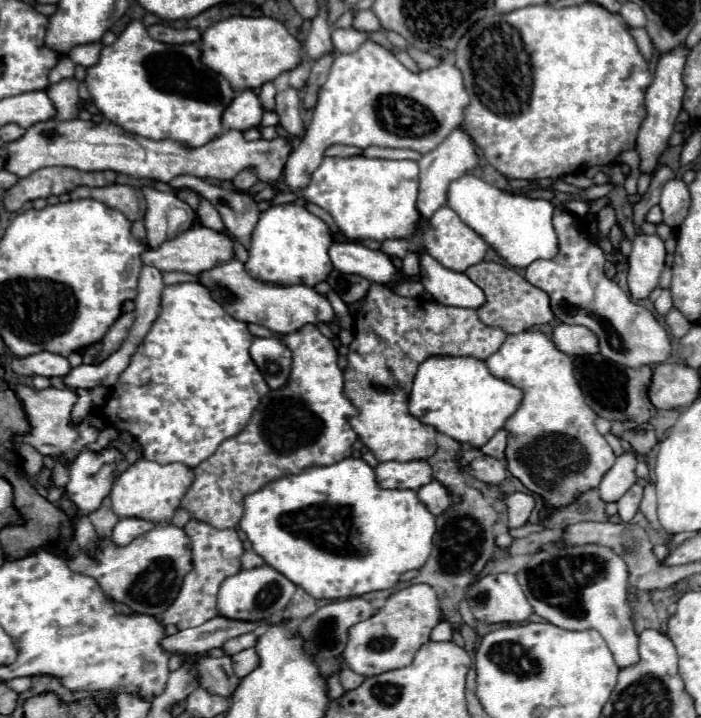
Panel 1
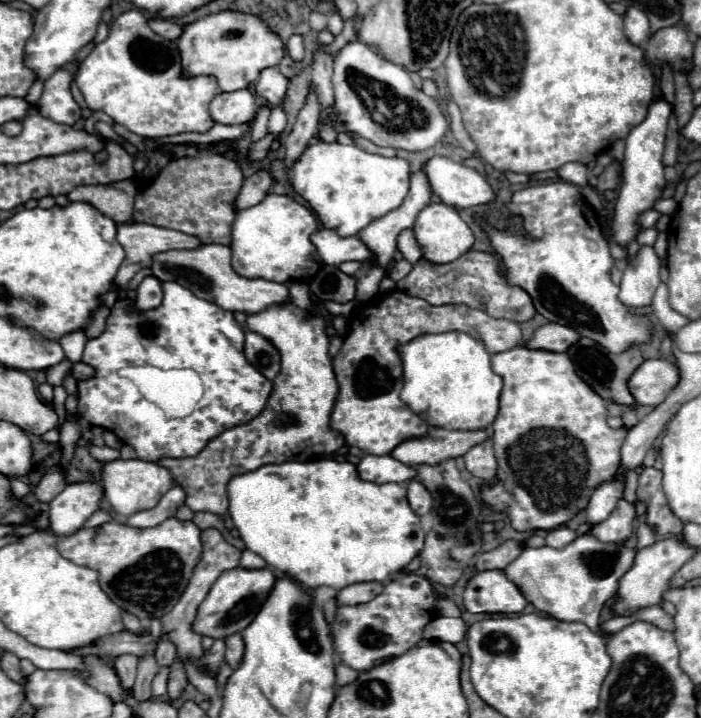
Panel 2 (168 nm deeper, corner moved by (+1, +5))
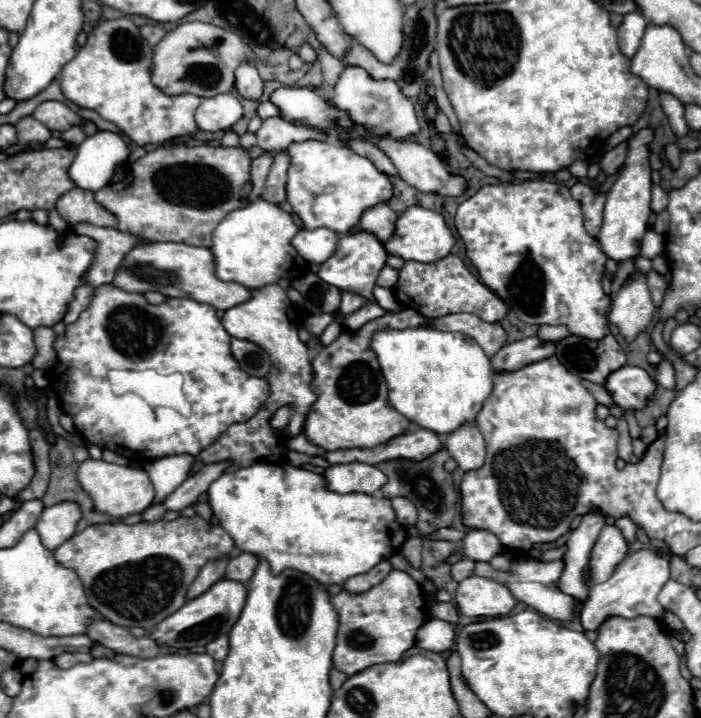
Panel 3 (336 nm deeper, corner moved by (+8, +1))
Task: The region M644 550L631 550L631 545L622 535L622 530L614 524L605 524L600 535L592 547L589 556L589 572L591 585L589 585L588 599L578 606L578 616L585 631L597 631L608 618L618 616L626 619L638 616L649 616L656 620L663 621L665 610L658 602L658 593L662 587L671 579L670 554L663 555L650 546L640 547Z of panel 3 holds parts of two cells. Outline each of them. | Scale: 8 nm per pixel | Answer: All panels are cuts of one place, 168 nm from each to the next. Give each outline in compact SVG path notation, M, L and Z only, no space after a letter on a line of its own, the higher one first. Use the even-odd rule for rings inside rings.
M605 524L589 556L591 585L608 580L630 550L631 545L622 530L614 524Z
M650 546L640 548L644 550L630 550L608 580L589 585L588 599L578 606L578 616L585 631L597 631L605 620L613 616L626 619L649 616L663 621L665 610L658 602L658 593L671 579L670 554L663 555Z

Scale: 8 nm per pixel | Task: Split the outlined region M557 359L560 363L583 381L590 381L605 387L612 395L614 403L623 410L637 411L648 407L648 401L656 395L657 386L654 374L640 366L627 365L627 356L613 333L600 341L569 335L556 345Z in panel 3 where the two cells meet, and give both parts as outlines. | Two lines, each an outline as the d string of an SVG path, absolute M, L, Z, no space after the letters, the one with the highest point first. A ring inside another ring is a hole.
M613 333L600 341L569 335L556 345L560 363L583 381L605 387L608 376L627 365L627 356Z
M625 365L608 376L605 389L620 408L637 411L648 407L648 401L656 395L657 386L654 374L640 366Z

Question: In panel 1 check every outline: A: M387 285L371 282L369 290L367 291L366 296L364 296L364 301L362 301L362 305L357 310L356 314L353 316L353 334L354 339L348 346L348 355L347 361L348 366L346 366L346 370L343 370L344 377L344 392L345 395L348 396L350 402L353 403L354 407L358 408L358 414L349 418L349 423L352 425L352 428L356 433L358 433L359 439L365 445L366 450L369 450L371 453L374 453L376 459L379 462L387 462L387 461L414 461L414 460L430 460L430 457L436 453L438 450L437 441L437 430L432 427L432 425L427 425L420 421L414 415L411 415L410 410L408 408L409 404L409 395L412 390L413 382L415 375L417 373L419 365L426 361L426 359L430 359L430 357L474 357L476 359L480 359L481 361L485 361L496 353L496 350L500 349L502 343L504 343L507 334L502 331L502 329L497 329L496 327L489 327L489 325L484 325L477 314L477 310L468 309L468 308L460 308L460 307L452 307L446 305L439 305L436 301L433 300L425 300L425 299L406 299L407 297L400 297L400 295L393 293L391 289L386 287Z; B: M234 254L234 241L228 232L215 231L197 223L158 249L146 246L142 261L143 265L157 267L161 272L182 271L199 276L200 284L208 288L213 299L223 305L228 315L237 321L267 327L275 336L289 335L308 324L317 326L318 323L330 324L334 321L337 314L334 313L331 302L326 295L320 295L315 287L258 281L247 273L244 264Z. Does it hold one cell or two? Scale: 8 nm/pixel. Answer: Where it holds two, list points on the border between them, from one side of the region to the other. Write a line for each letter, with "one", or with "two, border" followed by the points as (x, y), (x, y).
A: one
B: two, border (234, 258), (204, 270), (199, 275)

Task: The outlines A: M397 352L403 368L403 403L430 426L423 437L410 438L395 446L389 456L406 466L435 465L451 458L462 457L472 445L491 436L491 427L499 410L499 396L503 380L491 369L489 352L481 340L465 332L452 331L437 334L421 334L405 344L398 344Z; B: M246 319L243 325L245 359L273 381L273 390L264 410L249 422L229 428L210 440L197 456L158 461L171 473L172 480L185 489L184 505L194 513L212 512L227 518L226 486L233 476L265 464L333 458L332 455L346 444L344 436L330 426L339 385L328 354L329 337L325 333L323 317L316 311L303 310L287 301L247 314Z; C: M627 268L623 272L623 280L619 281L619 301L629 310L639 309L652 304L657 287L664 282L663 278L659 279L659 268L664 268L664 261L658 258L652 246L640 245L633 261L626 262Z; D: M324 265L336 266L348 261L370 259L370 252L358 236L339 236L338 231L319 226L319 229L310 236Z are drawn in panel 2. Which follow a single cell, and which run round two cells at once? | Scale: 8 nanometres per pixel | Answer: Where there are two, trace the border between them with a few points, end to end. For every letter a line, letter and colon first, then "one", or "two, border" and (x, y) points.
A: two, border (430, 427), (459, 429), (488, 430)
B: two, border (245, 331), (256, 331), (277, 350), (279, 370), (273, 380)
C: one
D: one

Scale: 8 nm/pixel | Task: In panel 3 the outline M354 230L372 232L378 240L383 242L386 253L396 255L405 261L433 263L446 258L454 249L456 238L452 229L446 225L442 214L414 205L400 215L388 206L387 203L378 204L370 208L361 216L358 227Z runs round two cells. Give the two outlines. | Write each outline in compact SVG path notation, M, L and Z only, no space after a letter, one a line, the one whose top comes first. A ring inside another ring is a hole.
M387 203L378 204L364 212L358 227L354 230L372 232L378 240L384 243L394 236L398 216L399 214L393 212Z
M414 205L398 216L396 220L396 232L388 241L384 241L383 245L386 253L396 255L405 261L415 261L422 263L433 263L446 258L454 249L456 238L452 233L452 229L446 225L442 214Z

